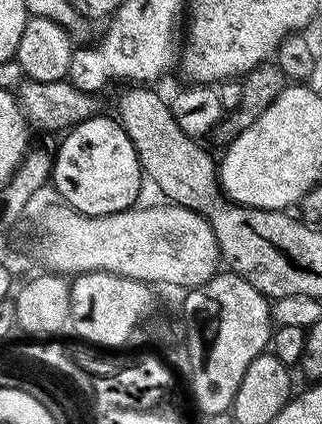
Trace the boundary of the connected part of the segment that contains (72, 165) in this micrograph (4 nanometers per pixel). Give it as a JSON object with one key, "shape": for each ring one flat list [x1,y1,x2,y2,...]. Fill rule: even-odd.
{"shape":[[90,117,61,135,58,154,53,155,52,187,61,201,81,214,104,216,131,209,139,201,144,173,133,140,113,117]]}

